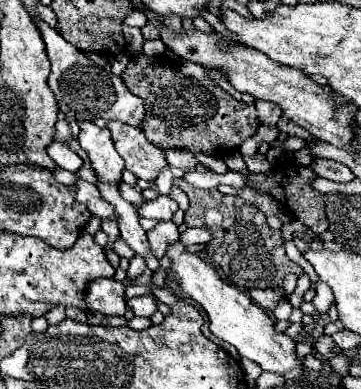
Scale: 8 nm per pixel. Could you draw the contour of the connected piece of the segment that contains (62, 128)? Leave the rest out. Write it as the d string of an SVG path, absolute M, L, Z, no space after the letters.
M58 121L56 123L56 137L54 139L60 141L60 143L64 143L64 145L68 145L68 141L74 139L72 133L70 133L70 125L66 121Z

